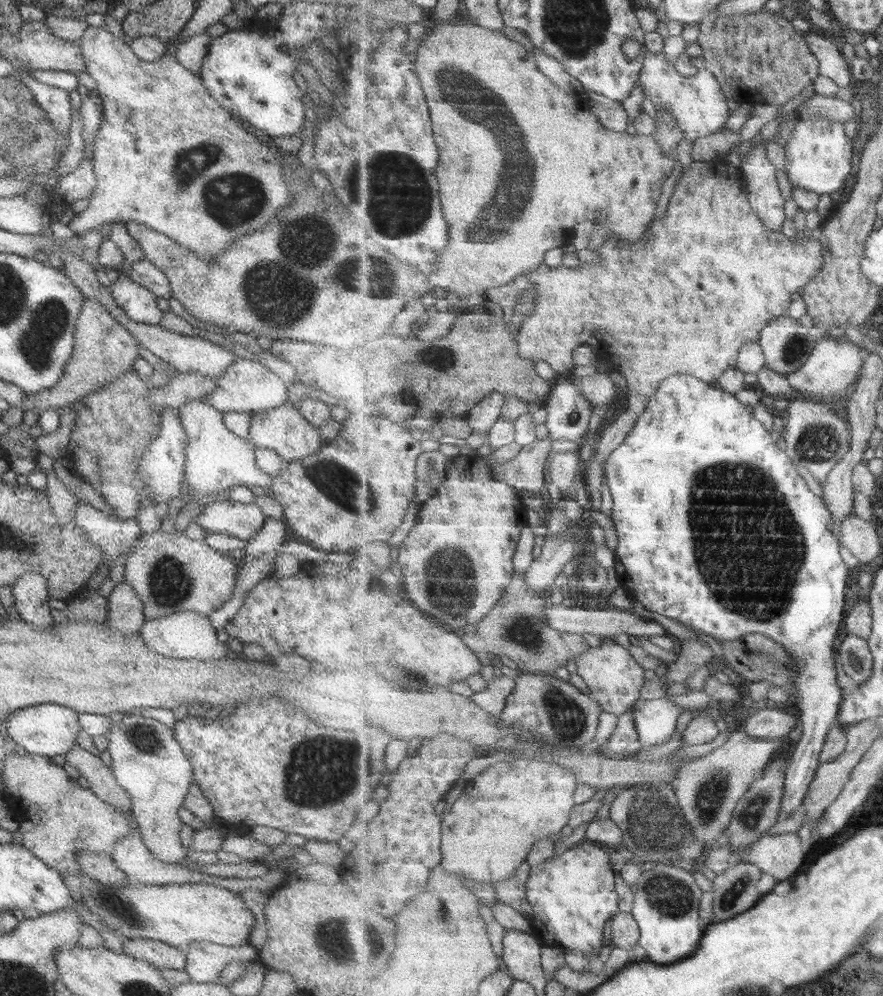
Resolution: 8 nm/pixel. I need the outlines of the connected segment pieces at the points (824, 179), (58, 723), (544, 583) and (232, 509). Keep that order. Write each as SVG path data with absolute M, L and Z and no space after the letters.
M799 112L792 117L796 118L794 135L784 147L789 182L817 194L833 194L841 190L853 172L853 140L847 138L843 123L833 123L814 115L800 117Z
M39 704L17 710L10 714L3 724L6 726L6 735L27 753L48 758L57 754L67 754L76 744L75 737L81 730L78 712L57 704Z
M549 537L541 547L538 559L533 562L525 574L532 591L546 596L557 576L563 574L565 564L575 562L575 541Z
M231 500L206 503L193 521L206 533L219 533L247 541L262 527L266 516L253 504L240 504Z

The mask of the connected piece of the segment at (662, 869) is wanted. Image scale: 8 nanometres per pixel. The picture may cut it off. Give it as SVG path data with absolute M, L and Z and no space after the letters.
M656 863L652 869L644 871L641 875L640 881L633 889L633 895L632 914L640 927L639 945L647 952L650 962L673 964L684 961L696 952L705 932L705 925L699 918L699 904L701 904L703 890L695 882L691 871L671 864Z

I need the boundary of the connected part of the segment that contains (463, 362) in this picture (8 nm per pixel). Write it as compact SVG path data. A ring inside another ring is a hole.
M465 313L454 322L455 328L449 336L435 340L435 342L419 342L419 340L405 340L403 348L405 352L401 354L401 362L413 364L415 366L415 378L413 378L413 388L407 390L413 394L415 402L405 402L439 412L440 418L445 415L455 417L466 417L471 409L477 408L482 400L492 392L505 394L510 400L526 401L530 404L543 404L552 391L553 382L544 380L535 372L535 362L528 358L523 358L519 353L518 330L521 322L506 322L504 317L494 316L484 313Z

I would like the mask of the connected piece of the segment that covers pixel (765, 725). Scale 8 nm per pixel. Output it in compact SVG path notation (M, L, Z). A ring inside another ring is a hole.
M767 703L759 710L754 710L740 725L749 736L756 736L759 740L775 740L799 727L801 727L800 716L793 716L785 710L780 712L775 709L775 705Z

